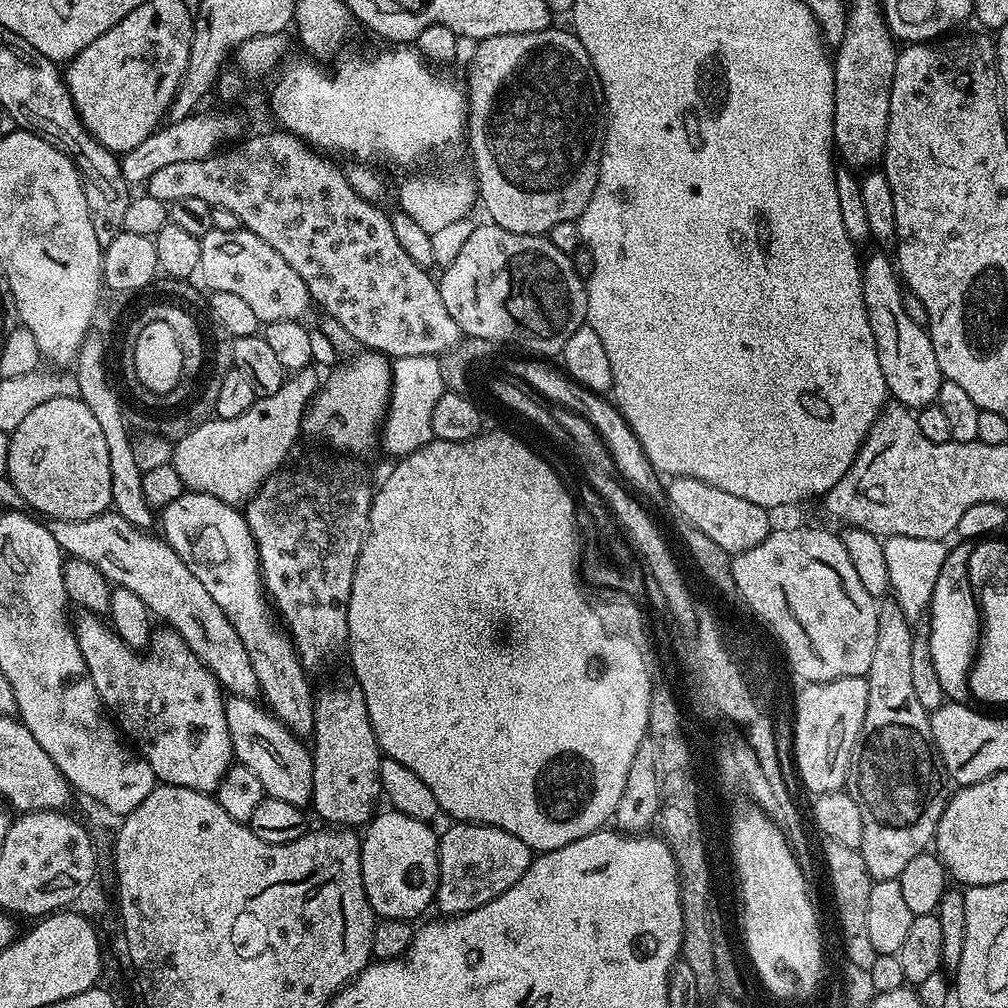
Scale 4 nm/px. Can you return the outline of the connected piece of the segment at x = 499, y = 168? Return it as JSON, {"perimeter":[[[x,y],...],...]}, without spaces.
{"perimeter":[[[550,26],[546,30],[538,30],[537,32],[531,32],[530,34],[498,34],[494,38],[486,38],[479,41],[478,47],[480,48],[476,52],[476,57],[472,60],[472,65],[468,68],[468,84],[466,83],[466,99],[468,102],[468,126],[466,129],[466,145],[472,151],[472,164],[476,167],[474,171],[474,183],[478,189],[478,200],[484,208],[488,211],[487,219],[493,224],[502,226],[502,230],[510,230],[514,234],[530,234],[531,236],[543,236],[547,234],[554,226],[558,226],[558,222],[570,222],[571,220],[579,221],[582,210],[586,210],[586,202],[590,202],[590,198],[594,194],[594,186],[598,182],[600,177],[600,149],[604,147],[604,130],[606,127],[606,120],[602,112],[602,101],[604,98],[604,92],[600,88],[600,80],[596,77],[596,71],[594,66],[590,62],[590,58],[586,54],[586,50],[582,46],[582,42],[576,37],[576,33],[571,30],[565,30],[556,28],[557,26]]]}

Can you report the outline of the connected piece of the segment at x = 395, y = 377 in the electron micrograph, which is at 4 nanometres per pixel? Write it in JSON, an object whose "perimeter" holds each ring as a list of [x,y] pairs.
{"perimeter":[[[428,355],[399,356],[391,365],[392,390],[389,396],[388,411],[385,412],[384,422],[381,425],[380,444],[392,455],[392,458],[403,458],[428,444],[434,438],[430,420],[433,418],[435,403],[438,402],[446,389],[442,382],[440,361],[437,357]]]}

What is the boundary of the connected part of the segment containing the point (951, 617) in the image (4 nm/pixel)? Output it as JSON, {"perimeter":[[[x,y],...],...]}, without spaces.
{"perimeter":[[[957,541],[956,546],[953,546],[947,551],[944,564],[942,564],[942,568],[940,573],[936,579],[936,586],[934,586],[934,592],[931,597],[931,602],[929,604],[928,609],[928,616],[931,620],[931,636],[930,636],[930,654],[933,655],[933,663],[934,663],[934,670],[937,671],[937,677],[941,682],[941,687],[944,692],[945,697],[952,702],[964,702],[969,699],[970,693],[968,691],[968,674],[971,671],[972,662],[975,659],[976,649],[979,648],[979,635],[982,631],[982,617],[979,613],[979,603],[978,598],[976,595],[976,589],[973,587],[972,583],[970,582],[969,576],[969,560],[970,554],[973,553],[975,548],[975,543],[973,541]]]}

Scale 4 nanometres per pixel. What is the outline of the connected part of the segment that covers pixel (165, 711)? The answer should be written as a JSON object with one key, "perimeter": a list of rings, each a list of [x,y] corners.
{"perimeter":[[[77,611],[74,627],[101,704],[154,770],[157,781],[215,793],[234,757],[226,726],[226,692],[207,665],[168,626],[157,627],[143,651],[126,646],[97,613]]]}

